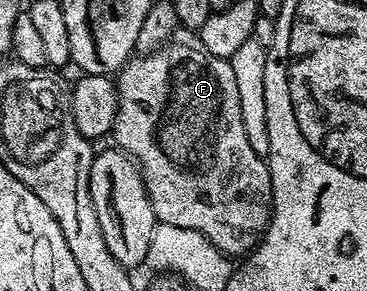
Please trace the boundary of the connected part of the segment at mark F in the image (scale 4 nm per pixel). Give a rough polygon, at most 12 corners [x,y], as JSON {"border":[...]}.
{"border":[[180,26],[119,69],[159,224],[246,257],[271,175],[230,59]]}

